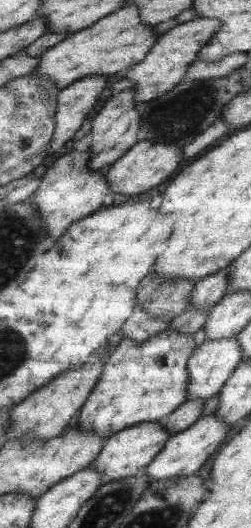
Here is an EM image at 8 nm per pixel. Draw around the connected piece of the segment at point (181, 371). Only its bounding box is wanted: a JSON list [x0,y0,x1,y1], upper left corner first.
[76,328,197,438]

